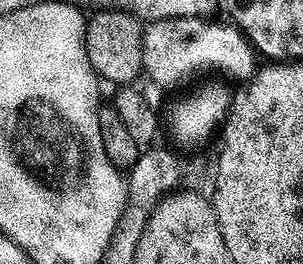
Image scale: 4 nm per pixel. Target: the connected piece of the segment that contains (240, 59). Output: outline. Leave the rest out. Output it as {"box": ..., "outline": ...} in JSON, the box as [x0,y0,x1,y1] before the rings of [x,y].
{"box":[141,17,255,87],"outline":[[[203,17],[192,19],[154,19],[141,32],[141,70],[144,78],[171,87],[201,67],[215,67],[240,81],[248,80],[255,70],[255,52],[248,39],[232,25],[223,27]]]}

